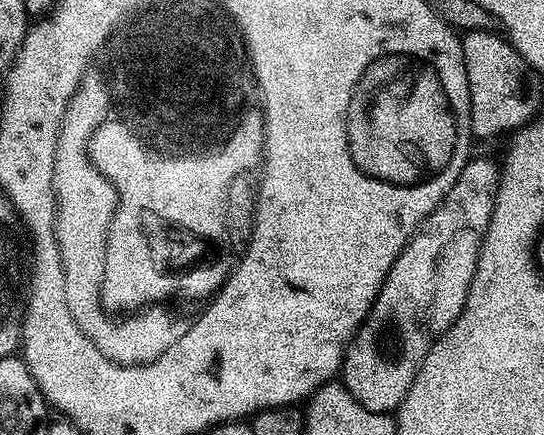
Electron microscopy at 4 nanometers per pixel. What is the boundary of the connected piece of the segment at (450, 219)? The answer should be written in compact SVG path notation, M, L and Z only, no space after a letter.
M472 158L461 170L457 182L445 194L445 198L434 210L423 219L423 223L415 230L415 235L407 241L399 256L393 262L381 290L371 307L371 313L363 321L359 332L351 340L351 345L343 357L341 382L365 406L365 410L394 413L399 404L409 394L409 386L413 386L413 378L417 378L417 370L421 362L425 362L425 354L429 354L431 345L453 326L453 322L461 314L465 306L465 298L469 294L469 286L473 282L473 274L477 266L479 248L483 244L483 235L491 221L491 210L495 205L495 187L499 185L499 173L489 160Z

